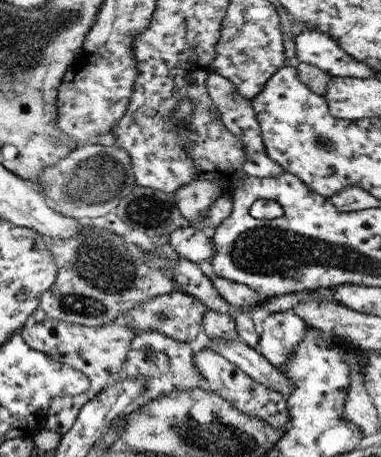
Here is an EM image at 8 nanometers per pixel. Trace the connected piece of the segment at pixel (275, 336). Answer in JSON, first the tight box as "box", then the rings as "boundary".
{"box":[258,311,306,369],"boundary":[[[292,311],[266,313],[258,317],[261,354],[278,369],[306,337],[304,321]]]}

